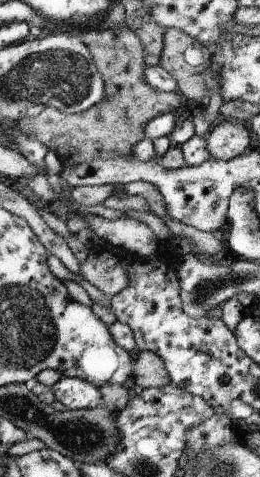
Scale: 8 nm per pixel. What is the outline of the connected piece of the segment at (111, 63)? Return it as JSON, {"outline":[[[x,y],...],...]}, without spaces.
{"outline":[[[124,24],[107,26],[107,29],[104,30],[92,30],[89,28],[88,31],[80,33],[79,38],[90,50],[94,63],[103,78],[105,91],[110,96],[95,103],[90,109],[77,114],[67,114],[55,107],[47,107],[33,118],[18,120],[17,126],[21,132],[37,137],[42,143],[45,143],[48,149],[58,155],[64,166],[98,158],[127,158],[127,160],[130,160],[130,157],[133,157],[131,151],[135,143],[145,137],[145,125],[156,116],[168,112],[173,113],[175,109],[182,106],[185,98],[179,91],[163,92],[154,89],[145,82],[143,71],[145,70],[146,63],[143,45],[140,38],[128,26]]]}

